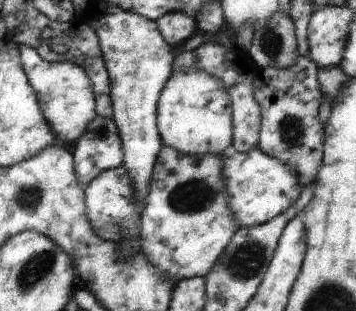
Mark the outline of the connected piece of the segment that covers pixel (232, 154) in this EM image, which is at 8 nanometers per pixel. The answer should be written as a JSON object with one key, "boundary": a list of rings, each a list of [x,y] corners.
{"boundary":[[[260,148],[245,154],[230,150],[226,154],[225,182],[229,189],[229,206],[239,221],[239,227],[250,227],[266,223],[269,219],[284,213],[290,206],[294,206],[300,197],[304,185],[300,176],[287,163],[268,155]]]}

